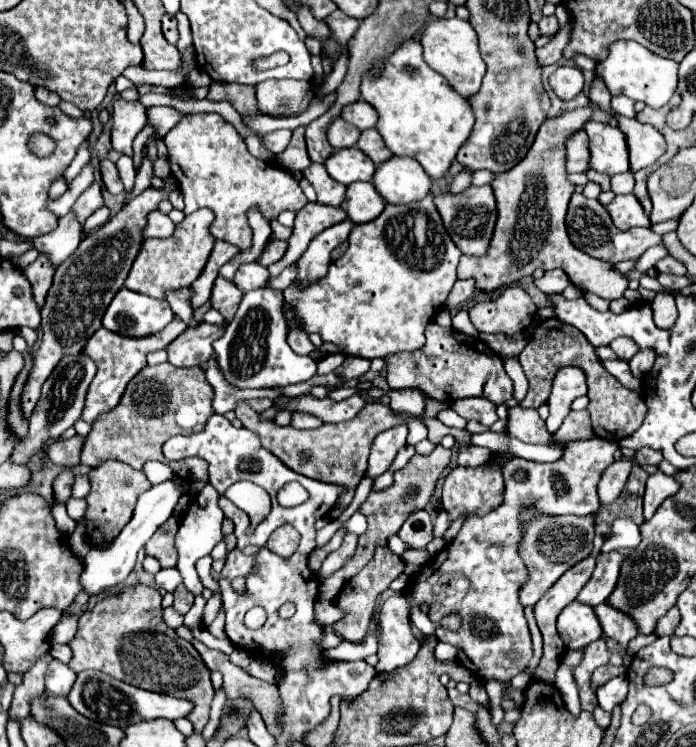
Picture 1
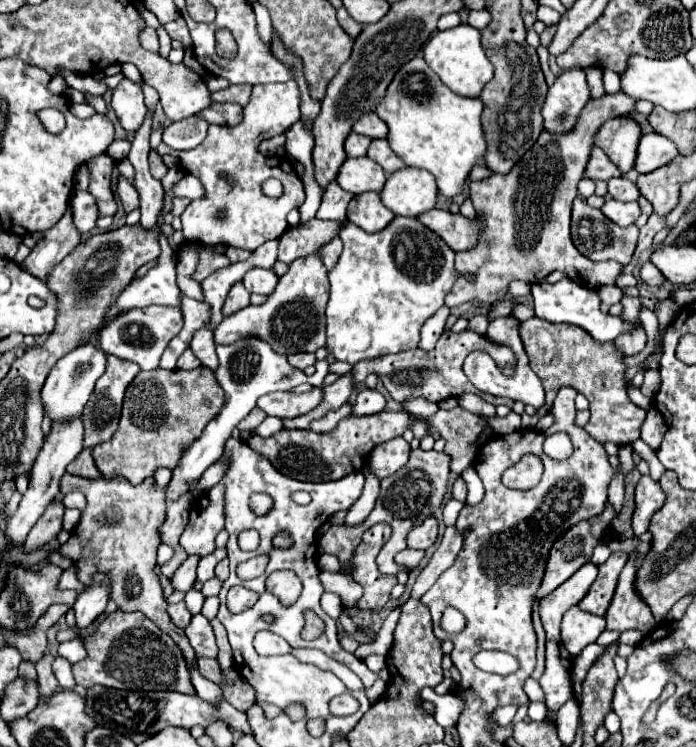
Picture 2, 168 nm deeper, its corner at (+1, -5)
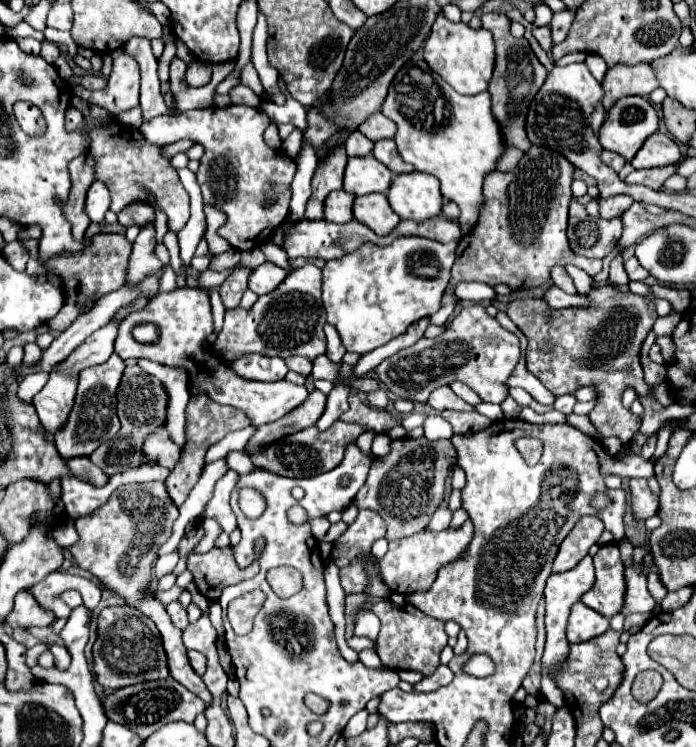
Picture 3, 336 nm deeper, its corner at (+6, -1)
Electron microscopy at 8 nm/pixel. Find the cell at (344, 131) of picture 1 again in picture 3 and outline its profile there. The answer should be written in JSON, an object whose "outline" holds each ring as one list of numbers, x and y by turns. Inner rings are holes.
{"outline":[[354,131,348,141,346,141,346,153,348,157,362,157,362,155,370,155,374,149,374,141,370,141,368,137,364,137,360,131]]}

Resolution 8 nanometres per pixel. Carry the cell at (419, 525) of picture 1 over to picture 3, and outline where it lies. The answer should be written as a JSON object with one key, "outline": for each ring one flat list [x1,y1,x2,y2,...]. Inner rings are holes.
{"outline":[[440,507,440,509,434,513,428,529,430,529,430,531,444,531,444,529,450,527,450,521,452,521,452,511,450,511,448,507]]}

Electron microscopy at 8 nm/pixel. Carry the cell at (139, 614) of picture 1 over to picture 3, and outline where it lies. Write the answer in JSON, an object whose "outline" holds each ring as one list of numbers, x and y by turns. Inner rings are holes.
{"outline":[[130,605,106,607,96,617,96,623,98,623,98,637,92,651,94,651,94,673,100,685,120,689,142,681,166,679,170,675,160,633,156,625,146,615,142,615,142,611]]}

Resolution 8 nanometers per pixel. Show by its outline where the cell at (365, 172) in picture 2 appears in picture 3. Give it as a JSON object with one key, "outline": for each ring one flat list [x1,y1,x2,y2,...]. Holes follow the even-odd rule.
{"outline":[[372,155,368,157,348,157,344,173,344,191,354,195,384,193,392,183,392,171,386,169]]}

